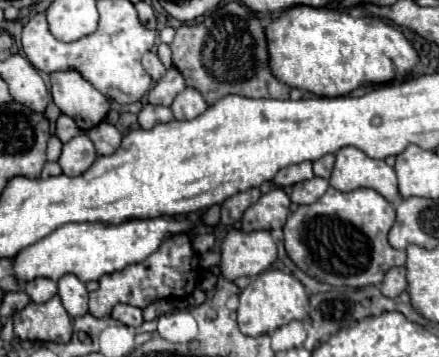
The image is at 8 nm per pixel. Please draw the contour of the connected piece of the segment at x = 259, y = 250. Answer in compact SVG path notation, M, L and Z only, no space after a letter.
M229 230L221 244L221 274L227 280L257 276L277 260L277 246L271 232Z

